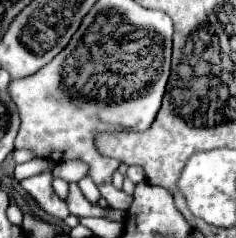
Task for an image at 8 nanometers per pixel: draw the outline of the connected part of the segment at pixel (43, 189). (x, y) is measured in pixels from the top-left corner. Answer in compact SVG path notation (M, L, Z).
M45 171L41 175L35 175L35 177L29 177L29 179L23 179L21 181L21 187L35 199L35 203L47 213L51 215L53 219L67 219L69 217L69 209L67 209L67 203L63 199L59 199L51 187L51 173Z

